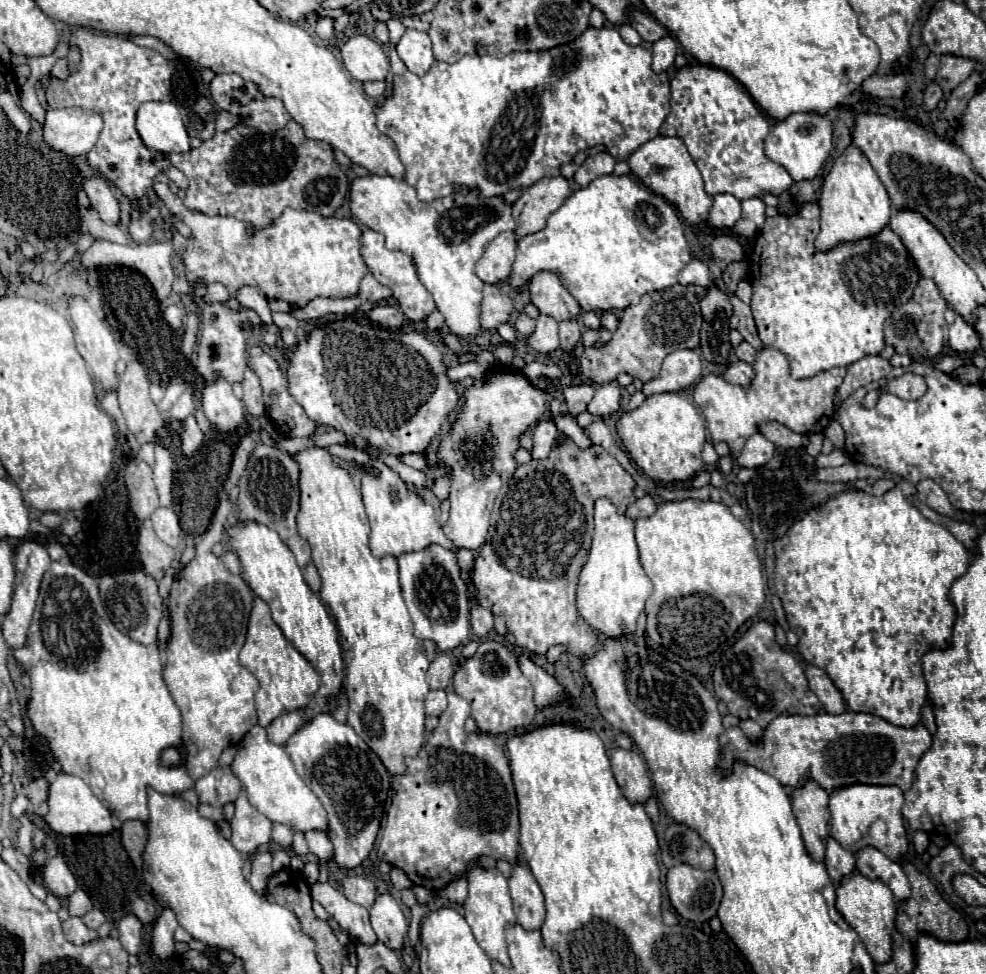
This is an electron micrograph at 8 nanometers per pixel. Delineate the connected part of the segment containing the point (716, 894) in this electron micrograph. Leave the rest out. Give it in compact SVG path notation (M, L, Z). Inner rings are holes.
M686 863L674 865L666 873L666 889L672 907L688 921L710 921L722 901L722 885L714 871L700 871Z

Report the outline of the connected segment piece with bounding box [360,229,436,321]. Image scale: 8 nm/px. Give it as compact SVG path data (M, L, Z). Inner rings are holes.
M362 229L360 255L362 255L362 259L364 259L366 267L368 267L368 271L376 277L376 281L380 281L382 285L386 285L386 287L392 289L394 297L396 297L398 303L400 303L400 309L404 311L404 315L406 315L408 319L412 319L412 321L422 321L422 319L426 319L426 317L432 313L432 309L436 307L436 305L434 305L434 299L432 299L432 295L424 289L422 281L420 281L418 275L416 275L416 267L414 267L412 259L410 259L406 253L386 249L384 237L382 237L380 233L376 233L376 231L372 231L372 229Z

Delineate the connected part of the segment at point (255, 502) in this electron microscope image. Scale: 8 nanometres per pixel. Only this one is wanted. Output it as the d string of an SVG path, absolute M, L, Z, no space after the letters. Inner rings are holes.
M258 445L248 461L248 469L242 473L238 481L238 521L258 521L270 529L274 529L280 539L290 547L298 565L304 569L310 559L310 545L296 531L296 513L300 501L298 489L298 463L276 445Z

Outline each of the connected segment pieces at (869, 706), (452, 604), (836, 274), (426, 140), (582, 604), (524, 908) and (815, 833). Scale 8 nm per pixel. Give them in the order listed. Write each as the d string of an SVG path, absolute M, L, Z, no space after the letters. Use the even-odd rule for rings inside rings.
M906 481L898 483L892 491L884 493L880 497L874 497L874 495L868 495L862 491L842 493L842 495L830 499L820 509L812 509L804 519L796 521L782 539L774 541L776 593L784 605L790 629L798 635L798 651L804 655L804 659L808 663L812 663L812 665L816 665L828 673L828 677L832 679L836 689L842 693L848 711L868 711L868 713L878 715L878 717L882 717L888 723L898 725L898 727L912 727L922 717L922 705L926 701L926 681L922 675L922 657L932 649L942 649L942 647L950 645L956 609L948 601L948 591L950 591L950 585L966 573L968 561L970 561L970 553L964 547L964 543L960 543L942 525L928 521L912 503L908 503L906 497L912 493L914 493L914 485L910 485Z
M428 545L428 549L420 549L416 553L402 553L398 557L398 565L402 595L414 623L414 635L436 641L440 651L464 645L470 633L470 601L468 587L460 577L456 553L440 545Z
M808 203L800 209L800 213L792 215L792 217L786 217L786 215L776 215L776 217L770 217L766 219L764 223L764 229L762 233L758 235L756 239L756 245L754 245L754 253L752 253L752 261L750 261L750 269L754 273L750 273L750 281L752 281L752 315L754 315L754 321L756 321L756 329L758 329L758 337L762 341L762 345L766 347L774 347L774 349L780 349L788 361L790 361L790 373L792 377L796 379L806 379L806 377L814 377L826 369L832 369L832 367L848 367L852 363L856 363L858 359L866 357L866 355L878 355L880 349L884 347L884 321L886 317L894 311L894 307L906 303L910 297L912 297L912 291L920 279L920 273L910 257L910 253L906 251L906 247L902 245L900 237L890 229L890 227L884 227L878 235L874 237L868 237L868 239L862 239L862 241L856 241L856 243L842 243L840 247L828 251L828 253L822 253L818 249L814 249L814 239L820 231L820 207L816 203Z
M388 19L384 21L388 25L388 31L390 31L390 67L392 67L392 75L394 75L394 89L392 93L382 101L378 113L376 113L376 127L388 135L396 147L398 147L398 153L400 153L400 159L406 167L406 183L410 183L416 191L418 191L418 197L420 201L434 201L434 199L440 199L440 197L446 197L454 191L454 185L460 185L464 191L472 189L472 187L478 187L482 197L494 197L494 195L504 195L508 189L528 189L530 185L534 185L538 179L542 177L556 177L560 175L560 165L564 163L570 163L572 157L582 151L582 149L590 149L594 145L604 145L606 151L612 153L612 157L616 159L626 159L630 157L640 145L644 145L646 141L650 141L652 137L658 135L660 131L660 123L664 123L666 115L668 115L668 109L670 109L670 81L668 81L668 75L666 73L654 73L652 71L652 53L644 47L632 47L632 45L626 45L622 41L622 37L618 35L616 27L612 25L606 25L602 29L596 29L596 27L588 27L580 37L576 37L576 41L570 41L568 45L558 45L556 49L546 49L546 51L526 51L526 53L520 53L520 51L514 51L502 59L498 57L472 57L472 55L464 55L458 63L454 65L448 65L448 63L440 63L436 61L432 65L432 69L420 77L420 75L414 75L406 69L406 65L400 61L400 57L396 55L396 43L398 39L404 35L404 23L400 19Z
M598 499L590 557L580 571L576 589L576 607L580 617L606 639L636 633L636 621L644 611L644 603L650 593L652 583L640 565L634 541L634 521L616 513L616 507L608 499Z
M518 863L514 865L512 877L508 879L510 885L510 895L514 901L514 911L518 917L518 923L532 931L532 929L540 929L544 923L544 895L532 875L532 871L528 869L528 865Z
M808 781L802 789L792 793L792 811L802 831L802 841L808 855L824 863L826 841L830 837L828 825L828 793L814 781Z

